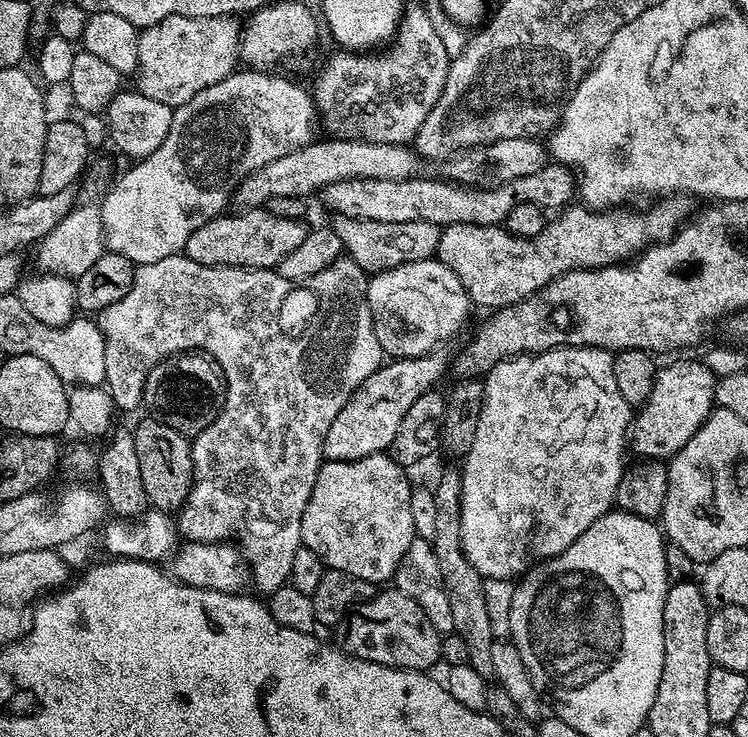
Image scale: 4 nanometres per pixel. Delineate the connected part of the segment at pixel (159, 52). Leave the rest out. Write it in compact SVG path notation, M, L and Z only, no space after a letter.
M171 16L140 32L137 91L166 102L173 110L182 107L194 94L231 76L240 60L241 21L233 16Z

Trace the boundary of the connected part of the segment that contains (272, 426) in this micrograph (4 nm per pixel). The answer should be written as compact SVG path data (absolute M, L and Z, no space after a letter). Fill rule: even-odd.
M179 255L171 256L170 258L161 258L159 262L150 262L149 264L139 265L134 274L134 282L130 286L130 294L125 294L119 302L114 302L114 306L106 306L106 310L102 310L98 314L98 323L102 334L104 335L104 341L106 342L106 374L104 375L104 384L108 389L110 398L112 399L113 409L119 410L120 408L124 412L132 412L137 407L141 407L144 398L144 383L146 378L150 374L150 370L154 370L154 366L158 366L158 362L165 360L167 356L176 356L179 352L197 351L203 352L205 356L211 356L217 364L220 365L221 370L224 372L224 382L226 385L226 391L224 394L224 405L222 410L218 414L218 418L214 418L214 422L210 426L206 426L206 430L202 430L194 438L194 455L192 458L192 489L188 492L188 499L184 501L184 507L179 509L178 512L178 528L181 533L184 532L189 541L198 544L219 544L221 542L235 542L242 549L245 557L247 567L250 569L250 580L256 583L255 591L260 594L271 594L278 591L278 589L284 587L289 583L288 575L290 574L290 566L294 562L294 554L302 546L300 538L300 531L302 530L302 514L306 510L306 502L310 502L310 494L314 490L314 482L318 478L318 470L320 469L322 461L325 459L324 443L326 442L326 434L330 430L330 425L333 424L334 418L338 418L338 410L342 410L342 406L346 406L346 402L350 402L350 398L358 390L358 386L362 386L362 382L366 382L366 378L370 378L370 374L377 372L380 367L385 363L386 353L380 349L380 343L378 342L378 334L374 334L374 326L372 325L372 319L370 318L370 306L368 305L368 282L370 276L369 273L364 271L362 266L358 266L358 262L354 262L350 258L341 258L333 262L330 266L326 266L326 270L322 270L322 274L314 274L314 278L310 278L306 282L306 288L308 292L313 296L314 301L310 304L310 310L303 318L300 326L296 330L290 330L286 326L286 310L288 308L287 296L291 294L292 288L294 288L293 281L282 278L279 271L271 268L231 268L223 264L222 266L206 266L202 262L194 262L189 256Z

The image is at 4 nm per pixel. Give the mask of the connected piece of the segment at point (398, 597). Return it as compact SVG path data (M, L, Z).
M395 590L377 591L369 600L350 609L338 626L339 647L349 656L371 664L391 668L407 668L409 672L432 670L440 660L442 633L430 626L430 618L422 614L422 606L414 598Z

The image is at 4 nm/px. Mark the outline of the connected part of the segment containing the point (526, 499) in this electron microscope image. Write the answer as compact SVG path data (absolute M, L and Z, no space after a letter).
M552 348L549 352L534 352L523 356L509 356L507 360L498 362L491 368L484 380L484 405L478 418L478 434L474 434L474 446L470 446L468 455L462 460L462 550L466 558L470 558L470 566L478 570L478 574L490 580L512 580L519 578L542 560L549 560L570 542L574 542L598 518L613 511L616 502L618 482L624 477L626 459L624 448L630 444L630 425L634 419L634 408L622 398L618 390L618 382L614 382L613 353L603 348Z

